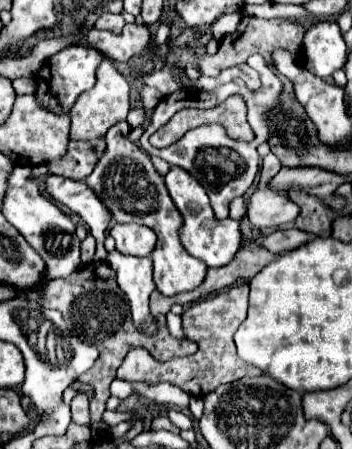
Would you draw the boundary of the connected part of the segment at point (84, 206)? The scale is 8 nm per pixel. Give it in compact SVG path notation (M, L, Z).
M49 175L45 181L45 191L55 201L79 215L91 229L91 235L97 239L97 243L105 241L105 227L109 227L111 215L107 207L103 207L103 203L97 199L97 195L85 187L83 181Z

